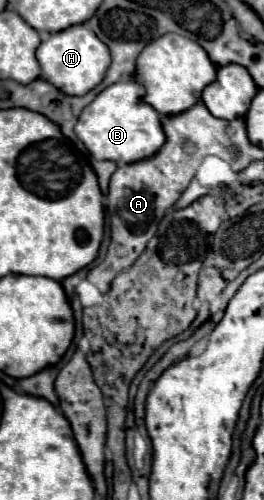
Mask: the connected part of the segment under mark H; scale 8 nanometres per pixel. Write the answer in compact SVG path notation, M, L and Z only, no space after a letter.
M82 24L52 34L36 50L36 58L42 66L42 78L46 78L50 84L58 86L58 90L70 96L88 94L92 88L96 88L104 80L104 74L110 66L108 46L92 30L84 28Z

